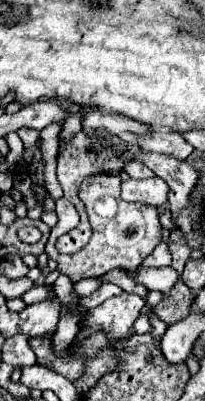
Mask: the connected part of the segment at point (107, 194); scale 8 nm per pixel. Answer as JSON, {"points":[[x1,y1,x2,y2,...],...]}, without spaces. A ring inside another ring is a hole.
{"points":[[91,174,79,188,79,196,87,206,89,222,93,226,93,236,89,244,77,254,59,254,55,244,47,244,47,254,51,260,57,260,59,270,67,274,73,282,81,278,97,278,107,270,134,270,141,261,149,256,162,241,162,228,157,208,149,204,125,202,119,198,121,176,115,174]]}

